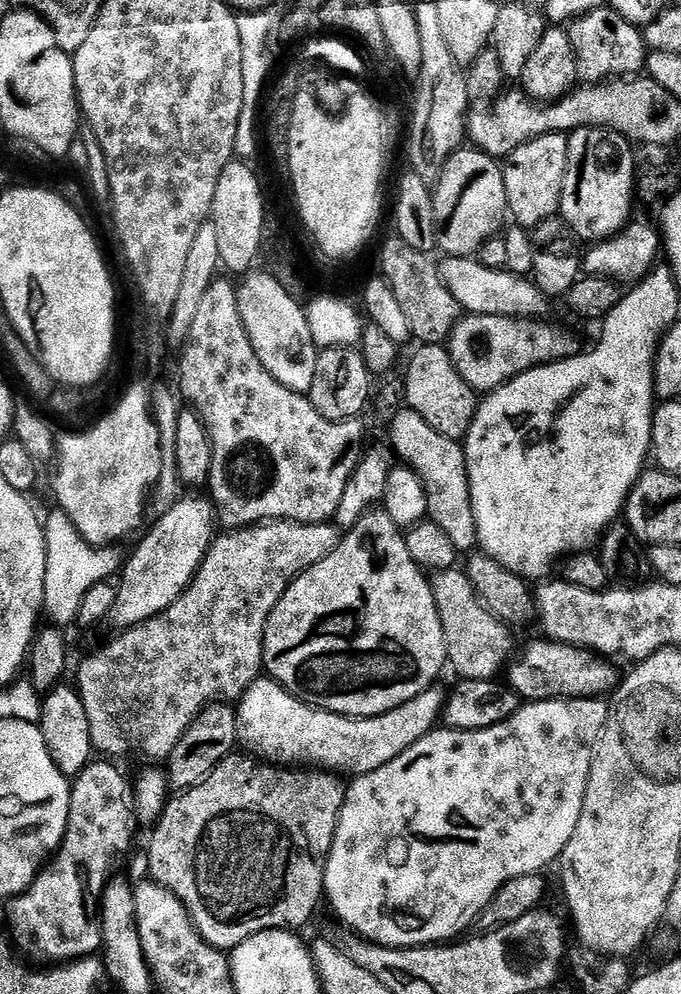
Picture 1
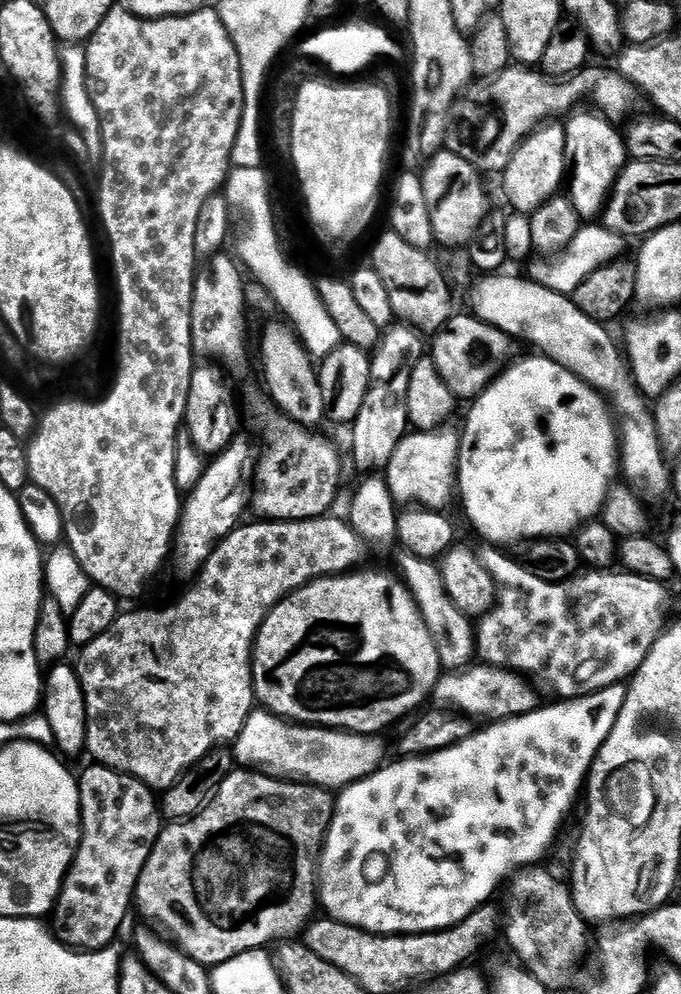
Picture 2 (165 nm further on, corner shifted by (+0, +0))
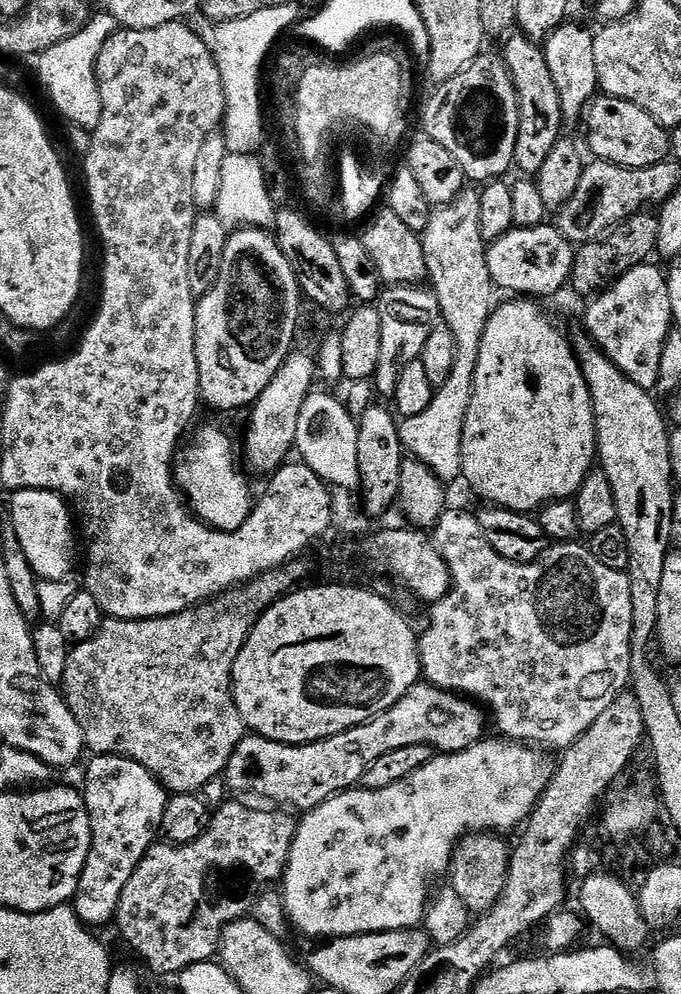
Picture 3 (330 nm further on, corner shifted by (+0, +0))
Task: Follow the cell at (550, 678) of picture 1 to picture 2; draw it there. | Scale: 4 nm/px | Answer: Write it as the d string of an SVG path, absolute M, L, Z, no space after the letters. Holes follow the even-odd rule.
M476 662L471 666L445 671L436 683L434 697L440 703L437 705L465 718L476 722L499 722L509 720L511 716L525 716L535 712L538 707L535 691L537 689L521 673L511 668L495 668L492 664Z

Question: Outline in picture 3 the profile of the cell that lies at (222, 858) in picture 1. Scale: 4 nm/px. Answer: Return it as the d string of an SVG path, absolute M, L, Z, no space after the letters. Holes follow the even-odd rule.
M224 804L220 809L211 813L208 821L208 829L198 838L194 838L194 842L189 844L174 844L171 842L157 842L152 845L152 849L144 855L142 862L138 862L138 870L134 870L134 874L130 878L130 882L126 882L126 890L122 890L122 902L118 902L118 910L114 921L115 927L120 927L120 932L124 935L124 940L153 968L156 972L173 972L179 974L185 968L189 968L192 964L207 964L217 955L220 947L221 939L224 935L224 929L235 920L243 920L256 907L256 899L261 892L265 891L269 886L281 879L284 875L285 868L288 867L288 859L290 858L290 850L292 843L296 837L296 829L298 827L297 817L284 810L272 810L276 812L267 812L264 808L251 808L248 804Z

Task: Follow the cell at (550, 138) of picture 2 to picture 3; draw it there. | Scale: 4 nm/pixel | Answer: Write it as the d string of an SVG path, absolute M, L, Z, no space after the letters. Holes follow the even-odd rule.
M516 30L504 42L502 59L516 87L516 97L520 107L514 164L517 169L520 167L524 171L521 173L536 174L548 158L550 150L562 138L560 124L563 125L565 119L560 105L558 86L554 86L554 74L550 74L546 54L537 41Z

